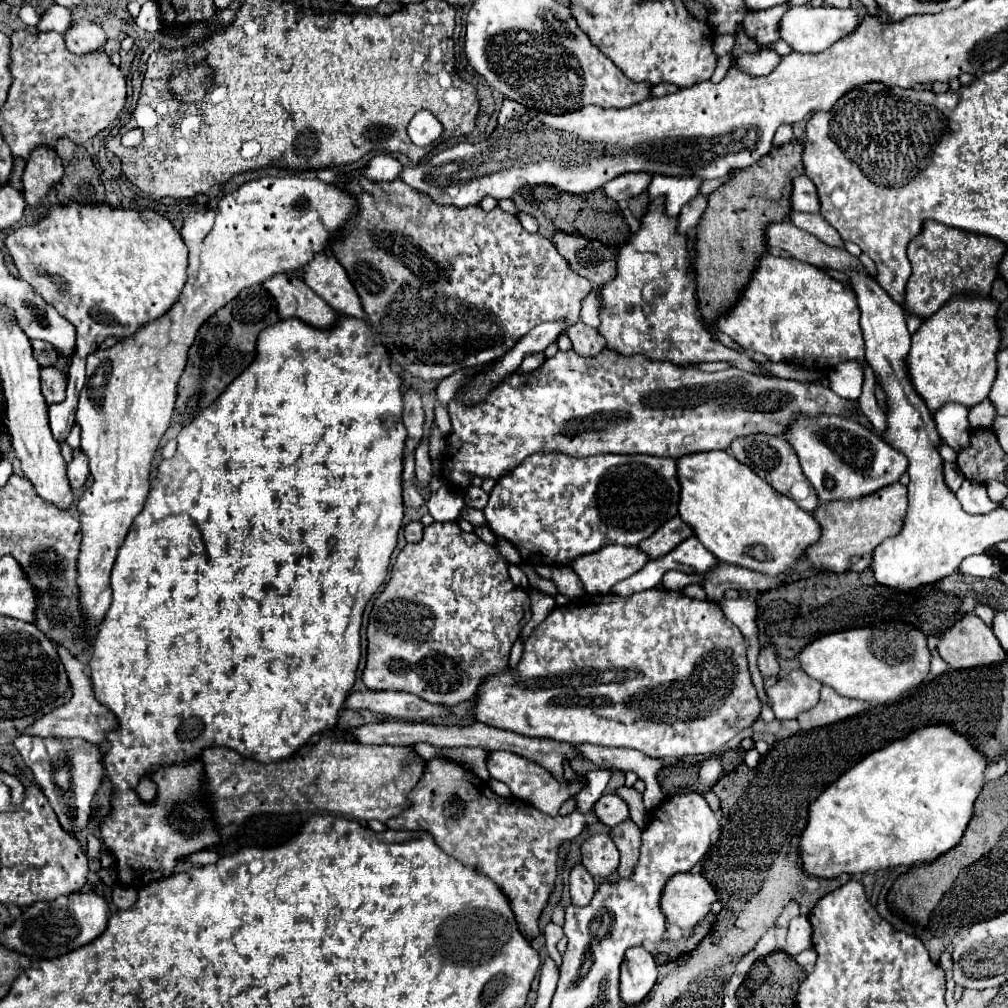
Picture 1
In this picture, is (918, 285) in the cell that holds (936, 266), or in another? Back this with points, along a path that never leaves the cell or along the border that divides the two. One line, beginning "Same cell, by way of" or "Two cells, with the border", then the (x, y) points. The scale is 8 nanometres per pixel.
Same cell, by way of (930, 275)

